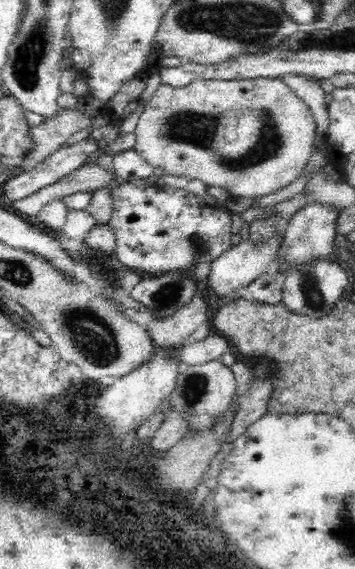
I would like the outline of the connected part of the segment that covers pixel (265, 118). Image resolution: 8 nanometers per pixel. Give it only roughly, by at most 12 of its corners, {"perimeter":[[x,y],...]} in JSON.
{"perimeter":[[281,78],[159,85],[135,150],[255,200],[293,184],[315,123]]}

